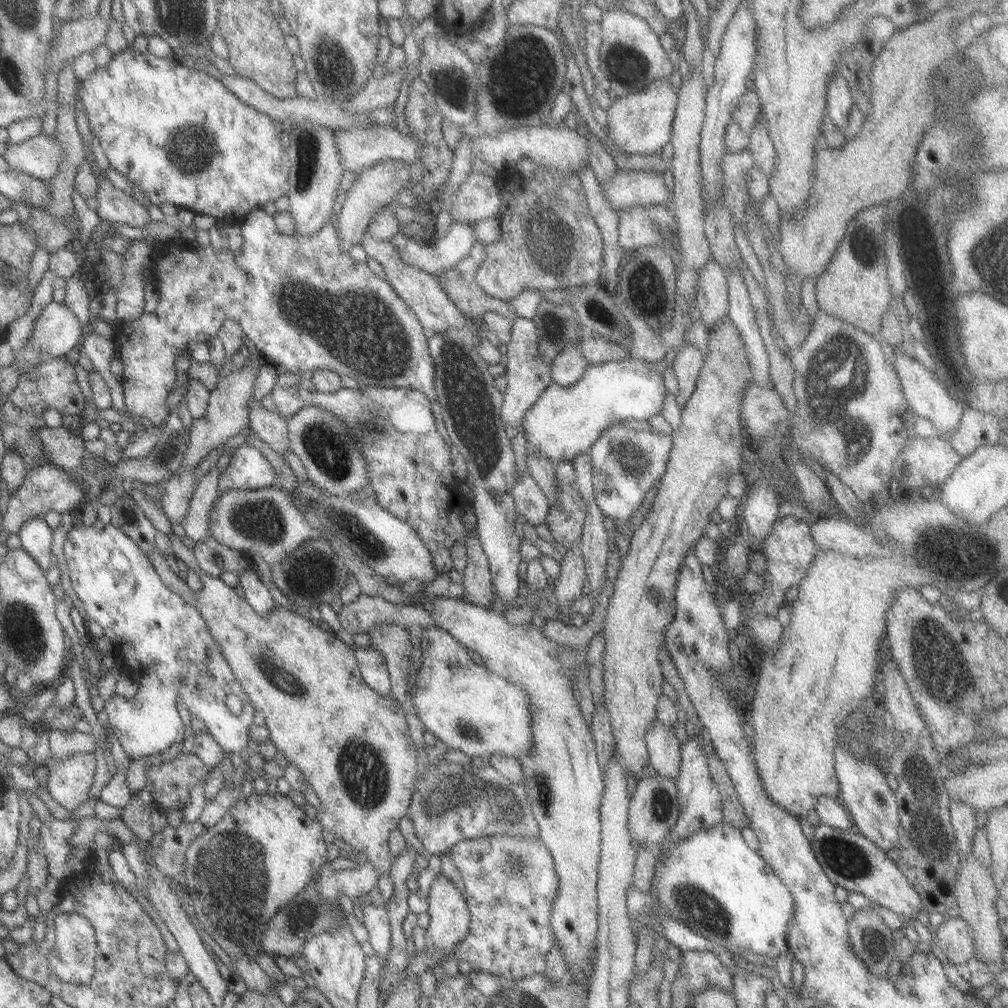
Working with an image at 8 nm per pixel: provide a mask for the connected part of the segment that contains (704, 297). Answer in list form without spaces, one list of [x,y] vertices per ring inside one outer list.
[[[708,260],[698,272],[696,308],[700,310],[706,329],[711,329],[725,318],[729,311],[729,288],[723,266],[716,260]]]

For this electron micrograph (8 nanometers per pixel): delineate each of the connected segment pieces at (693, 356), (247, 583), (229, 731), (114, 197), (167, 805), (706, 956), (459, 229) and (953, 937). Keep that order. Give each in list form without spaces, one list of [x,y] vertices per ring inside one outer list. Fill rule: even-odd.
[[[692,345],[682,346],[679,348],[676,359],[672,363],[672,369],[678,380],[678,396],[676,401],[680,409],[684,409],[686,401],[696,389],[696,381],[702,369],[703,358],[698,348]]]
[[[256,567],[247,568],[239,576],[239,585],[244,590],[246,602],[260,615],[262,618],[268,617],[272,612],[275,602],[268,588],[260,581],[256,575]]]
[[[76,521],[67,533],[64,554],[72,588],[84,605],[86,618],[103,629],[104,637],[106,636],[116,646],[122,666],[137,682],[137,693],[132,698],[114,694],[103,706],[108,726],[126,754],[132,760],[142,757],[153,758],[168,747],[182,742],[184,724],[179,713],[181,706],[193,717],[203,720],[206,732],[222,747],[222,750],[242,754],[248,745],[254,708],[241,684],[234,678],[233,670],[224,658],[221,648],[206,630],[206,622],[198,609],[187,603],[177,592],[170,590],[170,587],[162,582],[150,557],[143,553],[141,546],[117,526],[112,526],[112,523],[105,524],[100,530],[96,529],[94,524],[85,526],[84,523]],[[228,694],[236,694],[243,702],[243,711],[239,716],[228,709],[226,705]]]
[[[84,145],[85,159],[91,164],[91,168],[97,178],[97,214],[102,221],[108,221],[110,224],[126,224],[132,228],[143,229],[152,219],[148,209],[136,200],[136,197],[124,193],[120,189],[113,187],[112,183],[106,177],[105,179],[97,175],[98,171],[106,176],[96,163],[96,158],[90,150],[90,146]]]
[[[182,752],[174,760],[148,767],[153,804],[160,811],[177,807],[183,810],[190,802],[191,790],[210,775],[210,770],[193,752]]]
[[[682,951],[681,963],[680,971],[686,980],[686,990],[691,1001],[694,994],[704,992],[709,986],[721,988],[726,992],[733,989],[731,971],[724,967],[714,952]]]
[[[453,222],[441,239],[433,239],[432,242],[412,240],[400,232],[390,241],[406,264],[440,276],[443,271],[456,266],[477,240],[471,225]]]
[[[960,916],[945,918],[944,922],[937,926],[936,940],[948,963],[955,967],[974,957],[974,941],[970,927]]]

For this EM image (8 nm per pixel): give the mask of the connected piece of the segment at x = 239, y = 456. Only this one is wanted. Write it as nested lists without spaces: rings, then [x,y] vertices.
[[[244,443],[231,456],[230,464],[218,480],[218,496],[226,490],[262,490],[277,485],[278,477],[267,456],[258,447]]]

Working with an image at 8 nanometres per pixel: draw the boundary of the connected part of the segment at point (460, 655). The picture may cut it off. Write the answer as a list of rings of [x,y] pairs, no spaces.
[[[423,630],[421,644],[426,665],[416,672],[415,692],[409,694],[404,710],[420,719],[447,748],[464,752],[470,761],[485,762],[488,756],[522,758],[535,745],[530,728],[533,706],[526,691],[474,662],[467,648],[446,630]]]

